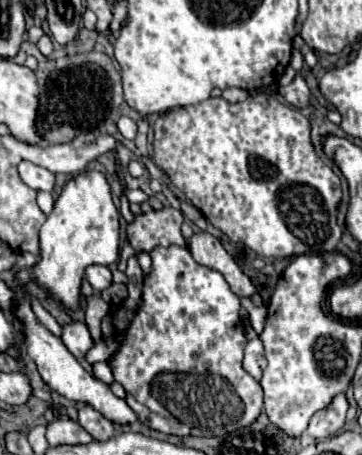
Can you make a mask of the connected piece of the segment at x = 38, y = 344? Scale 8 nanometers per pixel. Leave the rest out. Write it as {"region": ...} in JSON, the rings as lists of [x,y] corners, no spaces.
{"region":[[[18,293],[20,297],[20,307],[16,309],[16,315],[24,321],[24,343],[26,343],[26,355],[38,365],[38,371],[44,379],[44,383],[52,389],[58,391],[60,395],[64,395],[66,399],[72,401],[80,401],[80,403],[88,403],[94,409],[102,411],[102,415],[106,415],[106,419],[114,421],[114,423],[132,423],[136,421],[136,413],[126,405],[126,401],[118,399],[108,385],[104,385],[102,381],[98,381],[96,377],[92,377],[90,373],[84,371],[84,367],[78,363],[78,359],[74,359],[74,355],[70,355],[70,351],[66,349],[66,345],[62,343],[62,339],[54,337],[44,325],[38,323],[36,315],[32,313],[30,303],[26,301],[24,293]]]}

